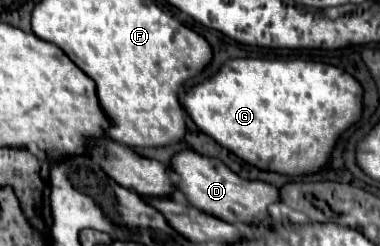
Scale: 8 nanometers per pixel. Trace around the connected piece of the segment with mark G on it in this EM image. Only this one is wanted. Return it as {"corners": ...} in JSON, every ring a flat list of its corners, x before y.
{"corners":[[228,59,218,73,184,89,180,103,202,133,242,161,284,175,314,173,328,161,336,137,362,113,360,83,336,69,304,59]]}

